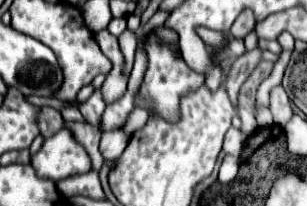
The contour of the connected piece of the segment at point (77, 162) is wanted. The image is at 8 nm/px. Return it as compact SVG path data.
M62 127L56 135L48 137L42 149L32 155L32 167L42 179L60 181L72 175L90 171L90 157L84 147Z

